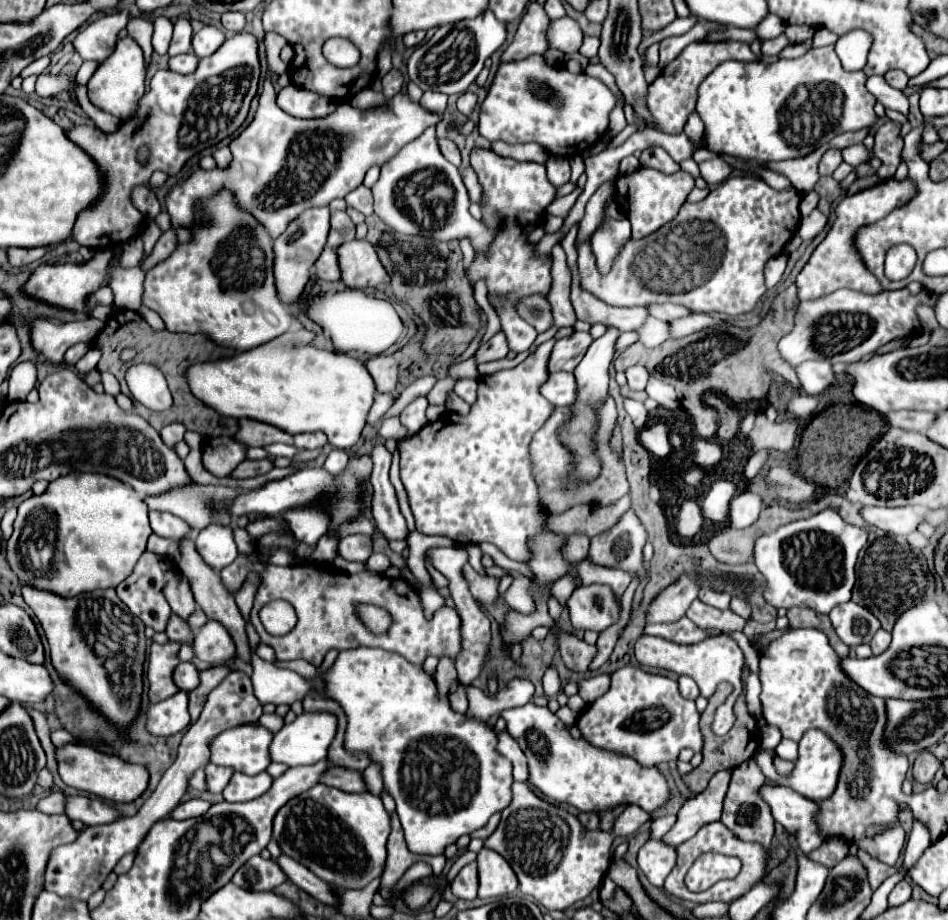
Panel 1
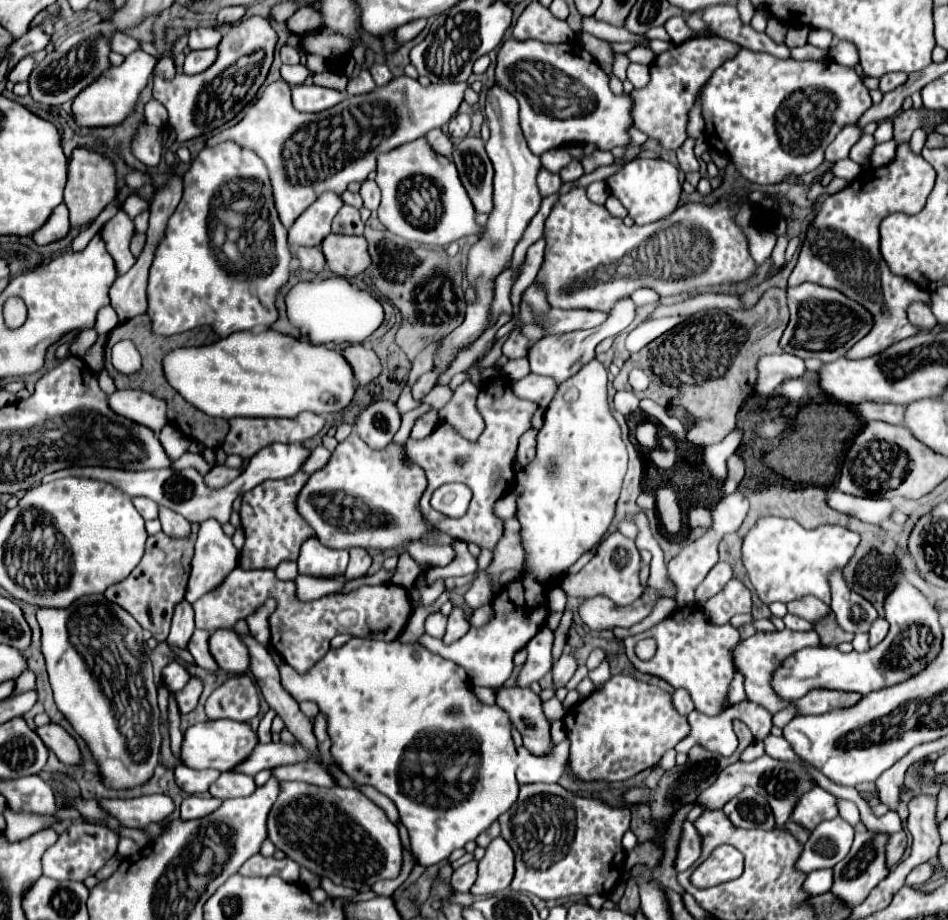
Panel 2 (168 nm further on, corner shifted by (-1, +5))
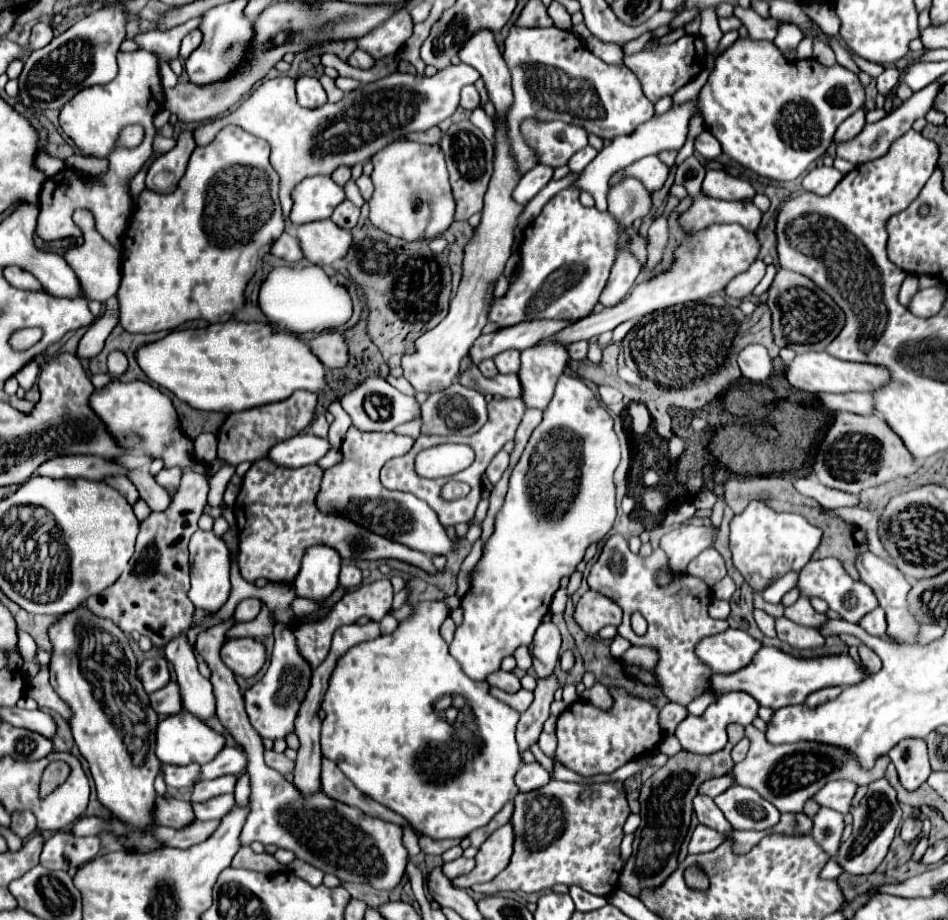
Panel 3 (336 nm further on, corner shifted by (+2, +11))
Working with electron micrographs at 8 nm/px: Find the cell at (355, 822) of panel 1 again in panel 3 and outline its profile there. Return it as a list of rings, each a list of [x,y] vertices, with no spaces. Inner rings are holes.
[[[232,618],[197,634],[195,650],[203,656],[211,670],[209,680],[217,698],[219,720],[249,754],[247,772],[251,776],[251,812],[241,832],[241,844],[247,846],[255,840],[261,844],[275,844],[279,848],[295,852],[299,860],[323,870],[325,874],[335,874],[343,882],[347,882],[347,878],[367,876],[367,882],[373,888],[393,890],[405,874],[407,864],[407,850],[401,842],[401,828],[397,824],[377,820],[375,816],[365,816],[365,812],[357,812],[357,808],[349,808],[349,804],[339,804],[339,800],[329,800],[323,790],[317,792],[317,796],[301,796],[293,788],[293,782],[277,774],[273,768],[265,766],[261,736],[249,724],[243,696],[233,672],[219,658],[219,648],[223,646],[225,632],[236,622]]]

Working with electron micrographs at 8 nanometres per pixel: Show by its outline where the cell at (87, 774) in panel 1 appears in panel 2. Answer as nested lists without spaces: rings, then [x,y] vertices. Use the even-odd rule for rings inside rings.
[[[48,722],[44,726],[36,726],[36,734],[42,742],[64,762],[64,764],[80,764],[80,750],[76,740],[58,724]]]

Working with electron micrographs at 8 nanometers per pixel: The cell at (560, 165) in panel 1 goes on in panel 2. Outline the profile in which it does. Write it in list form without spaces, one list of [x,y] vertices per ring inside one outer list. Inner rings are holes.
[[[572,160],[568,166],[564,166],[564,170],[560,170],[562,182],[578,180],[582,174],[584,174],[584,168],[582,168],[582,162],[580,160]]]

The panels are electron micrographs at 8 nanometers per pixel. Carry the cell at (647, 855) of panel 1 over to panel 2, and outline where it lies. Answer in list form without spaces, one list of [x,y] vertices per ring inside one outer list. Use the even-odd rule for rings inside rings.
[[[684,822],[684,832],[682,832],[682,842],[676,858],[676,870],[684,872],[688,870],[698,858],[702,850],[702,838],[692,822]]]

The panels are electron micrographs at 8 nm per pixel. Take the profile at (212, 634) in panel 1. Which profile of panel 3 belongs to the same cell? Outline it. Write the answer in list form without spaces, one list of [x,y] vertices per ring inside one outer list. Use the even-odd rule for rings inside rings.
[[[229,638],[221,648],[221,660],[239,676],[253,676],[265,664],[265,646],[253,638]]]

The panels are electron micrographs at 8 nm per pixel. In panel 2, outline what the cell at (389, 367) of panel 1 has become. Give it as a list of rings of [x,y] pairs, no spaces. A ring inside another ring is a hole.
[[[364,344],[344,346],[340,350],[340,354],[350,364],[354,378],[360,386],[366,386],[368,382],[372,382],[380,374],[380,360],[368,346],[364,346]]]

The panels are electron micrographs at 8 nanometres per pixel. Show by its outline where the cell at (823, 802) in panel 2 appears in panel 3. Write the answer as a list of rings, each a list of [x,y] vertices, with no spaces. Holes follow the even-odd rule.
[[[837,780],[837,782],[829,782],[825,784],[817,796],[813,796],[813,800],[819,804],[819,806],[825,806],[825,808],[833,808],[837,812],[847,812],[849,810],[849,804],[851,804],[851,798],[857,790],[857,784],[849,782],[849,780]]]

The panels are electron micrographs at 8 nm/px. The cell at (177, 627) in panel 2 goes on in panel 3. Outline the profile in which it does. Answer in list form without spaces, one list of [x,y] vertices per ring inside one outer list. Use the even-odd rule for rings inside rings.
[[[181,632],[181,636],[175,636],[173,640],[169,640],[169,644],[165,644],[165,658],[175,668],[177,684],[181,686],[183,708],[201,720],[213,716],[215,714],[213,686],[197,670],[197,658],[193,654],[193,646],[187,638],[187,632]]]

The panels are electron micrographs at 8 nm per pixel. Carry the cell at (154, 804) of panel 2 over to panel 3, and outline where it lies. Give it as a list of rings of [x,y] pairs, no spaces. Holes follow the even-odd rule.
[[[157,796],[155,806],[153,806],[153,820],[163,826],[173,826],[173,828],[183,828],[189,822],[195,820],[191,804],[177,800],[173,796]]]

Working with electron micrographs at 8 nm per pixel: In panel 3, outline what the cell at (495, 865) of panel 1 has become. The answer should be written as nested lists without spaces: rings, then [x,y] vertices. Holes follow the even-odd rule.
[[[505,824],[497,828],[479,848],[475,856],[477,860],[475,868],[465,876],[455,878],[453,884],[457,888],[471,888],[473,884],[485,884],[493,880],[499,872],[507,868],[511,854],[513,854],[513,828],[511,824]]]

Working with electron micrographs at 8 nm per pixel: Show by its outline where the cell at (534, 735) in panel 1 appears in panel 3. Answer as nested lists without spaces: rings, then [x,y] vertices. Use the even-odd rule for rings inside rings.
[[[499,670],[499,672],[491,674],[491,676],[487,678],[487,682],[489,682],[491,686],[497,686],[497,688],[509,692],[509,694],[515,694],[515,692],[521,690],[521,682],[519,682],[519,678],[517,678],[513,672],[503,672],[503,670]]]

